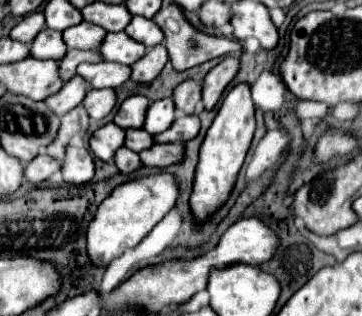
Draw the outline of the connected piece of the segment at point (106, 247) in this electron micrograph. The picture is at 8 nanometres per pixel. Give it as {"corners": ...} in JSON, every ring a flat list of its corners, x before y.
{"corners":[[157,173,157,175,149,175,149,177,143,177,143,179,135,179,135,181,119,185,105,199,105,203,101,203,101,207,97,209,93,221,89,223,89,229,87,229,87,249,89,249,91,261,95,265,109,265,113,259,123,255,125,249,133,249,135,245,139,245,141,239,147,237,147,233,175,207,177,197,179,197,179,189,177,189,175,179,169,173]]}

